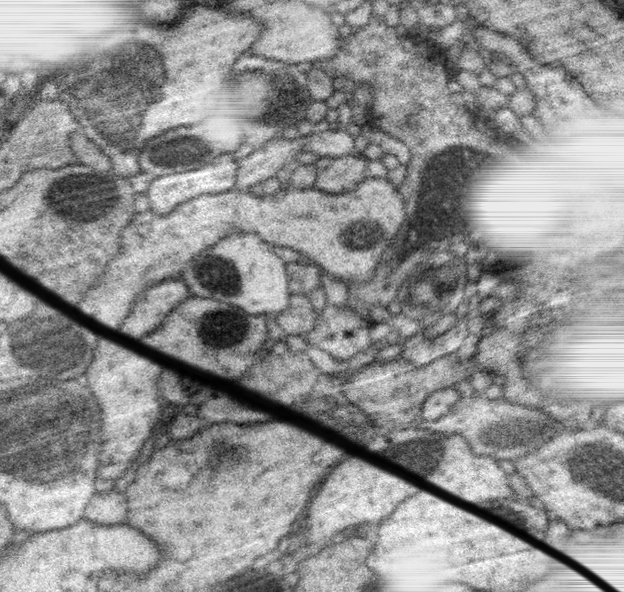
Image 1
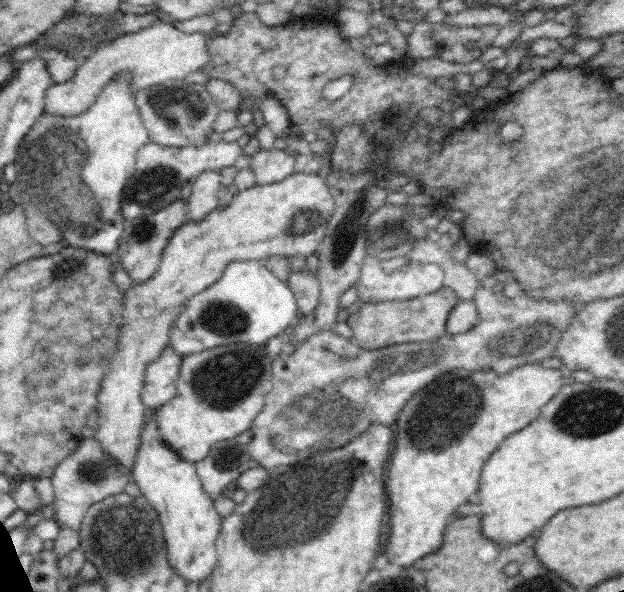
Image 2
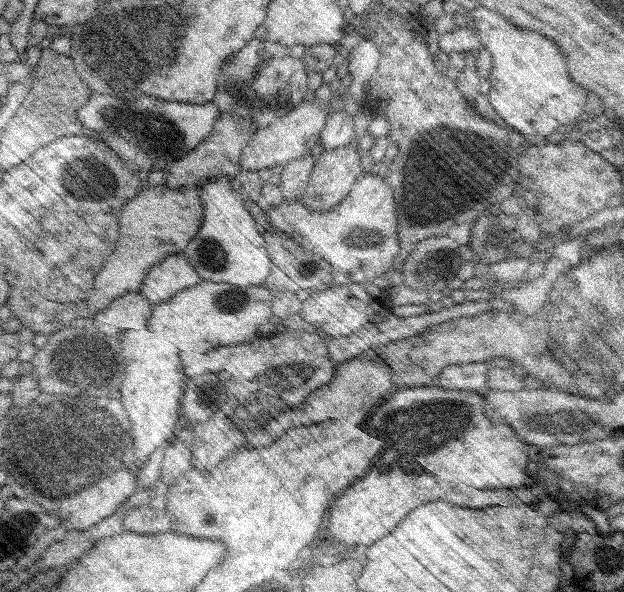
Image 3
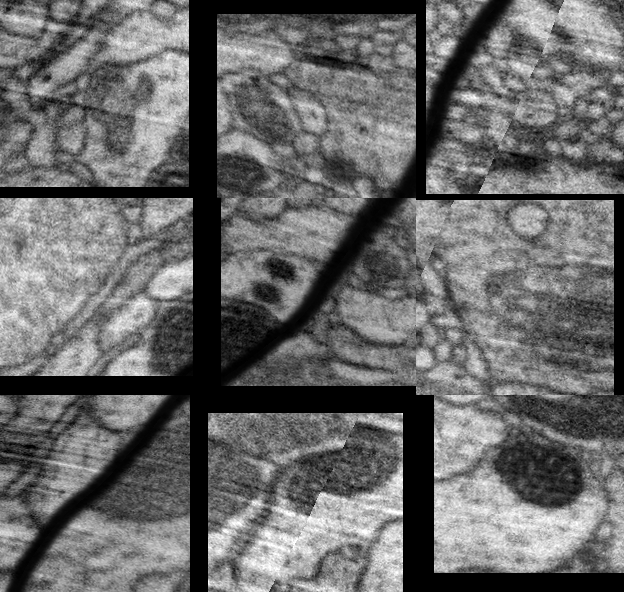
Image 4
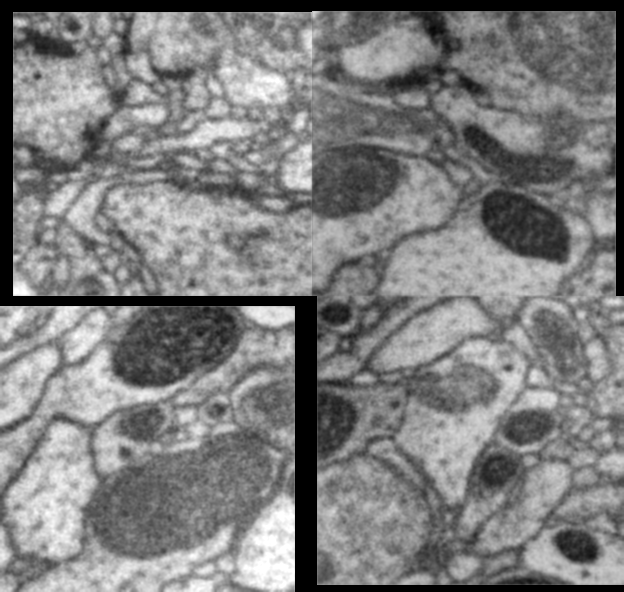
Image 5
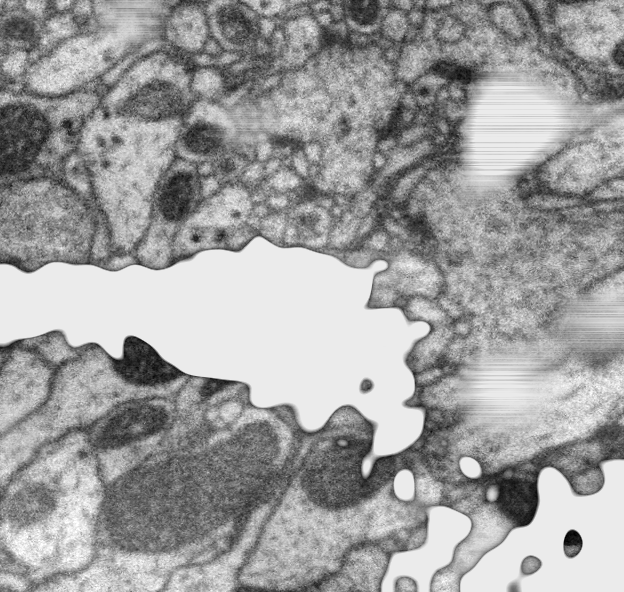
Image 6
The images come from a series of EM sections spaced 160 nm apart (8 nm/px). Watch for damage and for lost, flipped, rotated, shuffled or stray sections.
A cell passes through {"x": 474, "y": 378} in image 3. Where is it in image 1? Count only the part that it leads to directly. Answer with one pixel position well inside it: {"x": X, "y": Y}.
{"x": 439, "y": 403}

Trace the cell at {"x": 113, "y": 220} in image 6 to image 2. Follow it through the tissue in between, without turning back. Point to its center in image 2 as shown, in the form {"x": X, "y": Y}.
{"x": 73, "y": 167}

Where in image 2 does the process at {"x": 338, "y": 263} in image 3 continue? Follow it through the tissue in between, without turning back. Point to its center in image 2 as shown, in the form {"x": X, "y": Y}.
{"x": 295, "y": 215}

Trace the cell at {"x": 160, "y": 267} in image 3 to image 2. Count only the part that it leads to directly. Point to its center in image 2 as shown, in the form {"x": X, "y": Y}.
{"x": 160, "y": 385}

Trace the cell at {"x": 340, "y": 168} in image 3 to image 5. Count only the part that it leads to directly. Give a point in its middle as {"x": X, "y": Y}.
{"x": 620, "y": 465}

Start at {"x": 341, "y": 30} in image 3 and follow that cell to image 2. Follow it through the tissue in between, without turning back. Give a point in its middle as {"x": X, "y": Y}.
{"x": 161, "y": 53}

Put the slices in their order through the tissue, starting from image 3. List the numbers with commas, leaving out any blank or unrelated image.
3, 1, 2, 4, 5, 6

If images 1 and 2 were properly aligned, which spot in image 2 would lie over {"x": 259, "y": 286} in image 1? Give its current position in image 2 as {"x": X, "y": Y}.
{"x": 253, "y": 306}

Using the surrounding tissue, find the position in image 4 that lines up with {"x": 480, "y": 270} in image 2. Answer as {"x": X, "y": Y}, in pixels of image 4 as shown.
{"x": 460, "y": 323}

